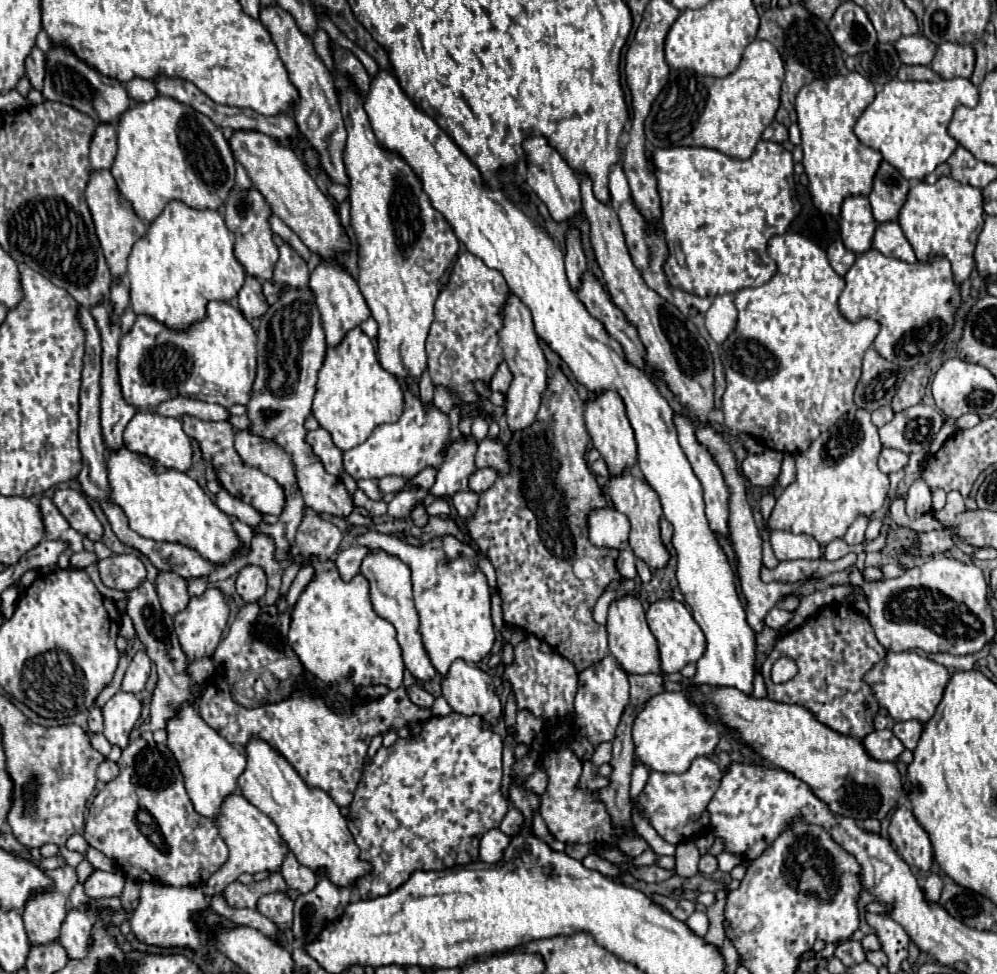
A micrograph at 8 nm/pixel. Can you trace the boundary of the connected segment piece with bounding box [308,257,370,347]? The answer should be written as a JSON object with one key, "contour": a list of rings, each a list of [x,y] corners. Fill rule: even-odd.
{"contour":[[[326,257],[320,261],[320,265],[316,265],[316,269],[310,273],[308,287],[314,293],[316,307],[320,311],[322,327],[326,333],[326,343],[330,347],[338,345],[350,329],[354,329],[356,325],[360,325],[362,321],[366,321],[370,317],[370,309],[368,309],[368,305],[366,305],[366,301],[358,289],[356,279],[334,257]]]}

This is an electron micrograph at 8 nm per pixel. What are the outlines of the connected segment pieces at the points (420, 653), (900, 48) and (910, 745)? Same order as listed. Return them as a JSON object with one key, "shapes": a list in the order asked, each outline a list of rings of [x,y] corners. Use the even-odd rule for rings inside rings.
{"shapes":[[[[372,549],[370,555],[366,555],[366,559],[362,559],[362,567],[360,573],[370,581],[370,597],[372,597],[372,607],[374,611],[390,621],[398,633],[398,643],[402,647],[402,657],[404,657],[404,665],[406,669],[410,669],[410,673],[418,679],[418,681],[426,681],[430,677],[434,677],[436,669],[430,663],[426,649],[422,645],[422,637],[418,633],[418,613],[414,609],[412,603],[412,581],[410,581],[410,567],[406,563],[402,563],[398,557],[382,551],[382,549]]],[[[920,33],[898,39],[894,49],[898,51],[900,61],[906,65],[928,65],[936,55],[936,45]]],[[[904,721],[904,723],[894,723],[892,725],[892,733],[902,741],[902,745],[906,749],[914,749],[918,739],[920,739],[920,733],[922,733],[922,723],[920,721]]]]}

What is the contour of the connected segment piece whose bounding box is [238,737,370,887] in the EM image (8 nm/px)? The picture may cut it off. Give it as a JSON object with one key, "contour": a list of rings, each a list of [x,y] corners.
{"contour":[[[250,737],[244,751],[246,771],[238,777],[242,795],[274,821],[280,837],[302,865],[342,887],[370,871],[370,865],[358,859],[358,847],[348,831],[346,819],[326,791],[308,787],[282,755],[258,737]]]}

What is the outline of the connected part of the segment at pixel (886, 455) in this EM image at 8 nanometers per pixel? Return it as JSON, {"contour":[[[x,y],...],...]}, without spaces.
{"contour":[[[882,449],[880,457],[878,457],[878,467],[882,473],[898,471],[898,469],[906,467],[906,463],[908,463],[908,455],[898,449]]]}

